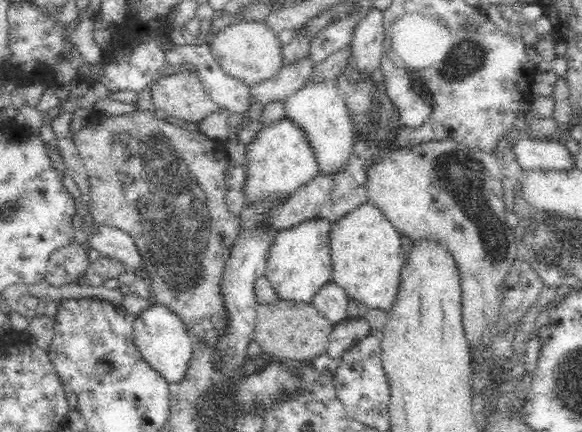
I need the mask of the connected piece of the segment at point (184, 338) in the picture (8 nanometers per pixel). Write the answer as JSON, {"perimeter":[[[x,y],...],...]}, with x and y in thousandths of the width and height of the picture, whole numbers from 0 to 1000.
{"perimeter":[[[275,704],[261,706],[232,734],[229,792],[247,836],[270,859],[289,889],[309,889],[321,873],[325,838],[332,826],[332,796],[326,771],[309,736]]]}

